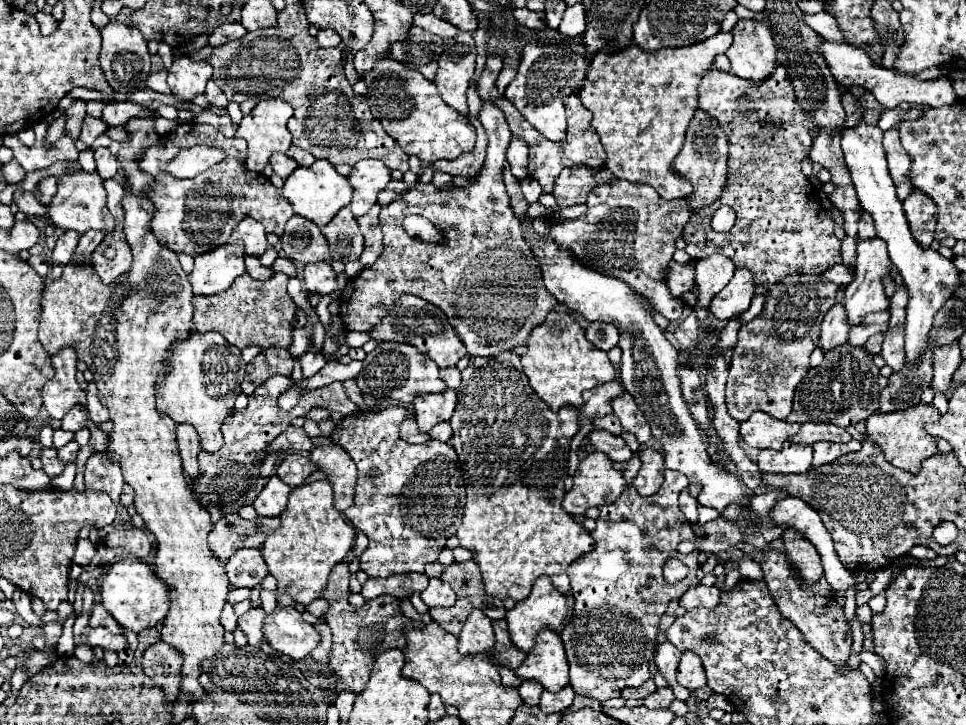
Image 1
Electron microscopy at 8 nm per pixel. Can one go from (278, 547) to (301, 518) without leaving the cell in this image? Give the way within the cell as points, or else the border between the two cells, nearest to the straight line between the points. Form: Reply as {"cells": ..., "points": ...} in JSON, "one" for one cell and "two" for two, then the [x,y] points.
{"cells":"one","points":[[290,534]]}

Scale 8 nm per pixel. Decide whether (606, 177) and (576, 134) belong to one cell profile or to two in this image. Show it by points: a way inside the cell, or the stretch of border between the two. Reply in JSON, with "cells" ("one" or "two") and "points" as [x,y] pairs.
{"cells":"two","points":[[552,193],[552,190],[554,189],[555,179],[561,174],[561,171],[563,169],[579,165],[584,165],[590,168],[601,168],[604,166]]}

